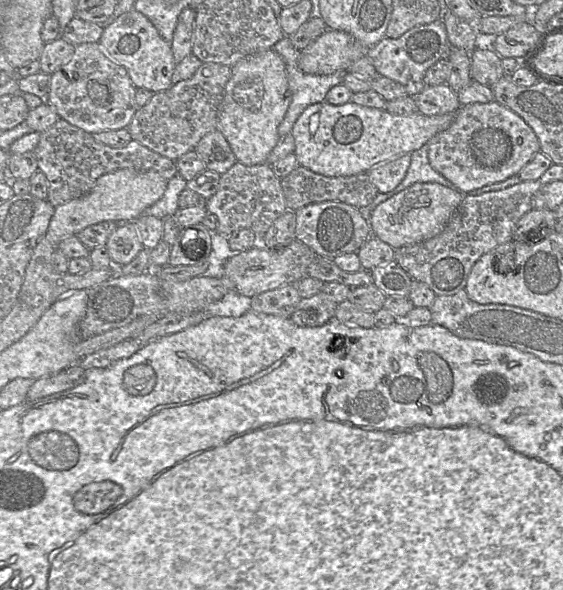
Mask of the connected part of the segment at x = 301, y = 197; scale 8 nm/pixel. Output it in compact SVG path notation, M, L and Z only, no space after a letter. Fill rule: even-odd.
M298 166L289 175L281 179L281 185L287 205L286 210L297 211L309 204L325 201L339 201L357 209L370 205L379 191L371 182L368 173L353 176L327 177Z

